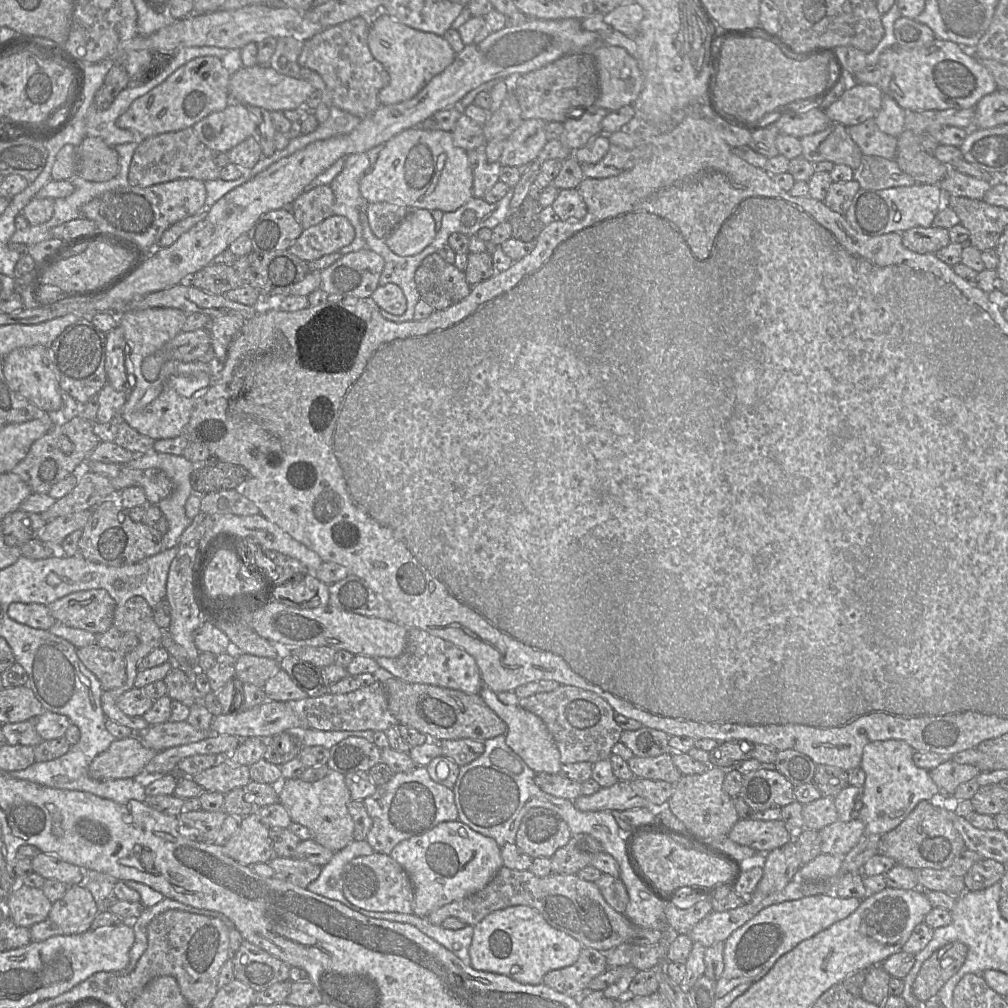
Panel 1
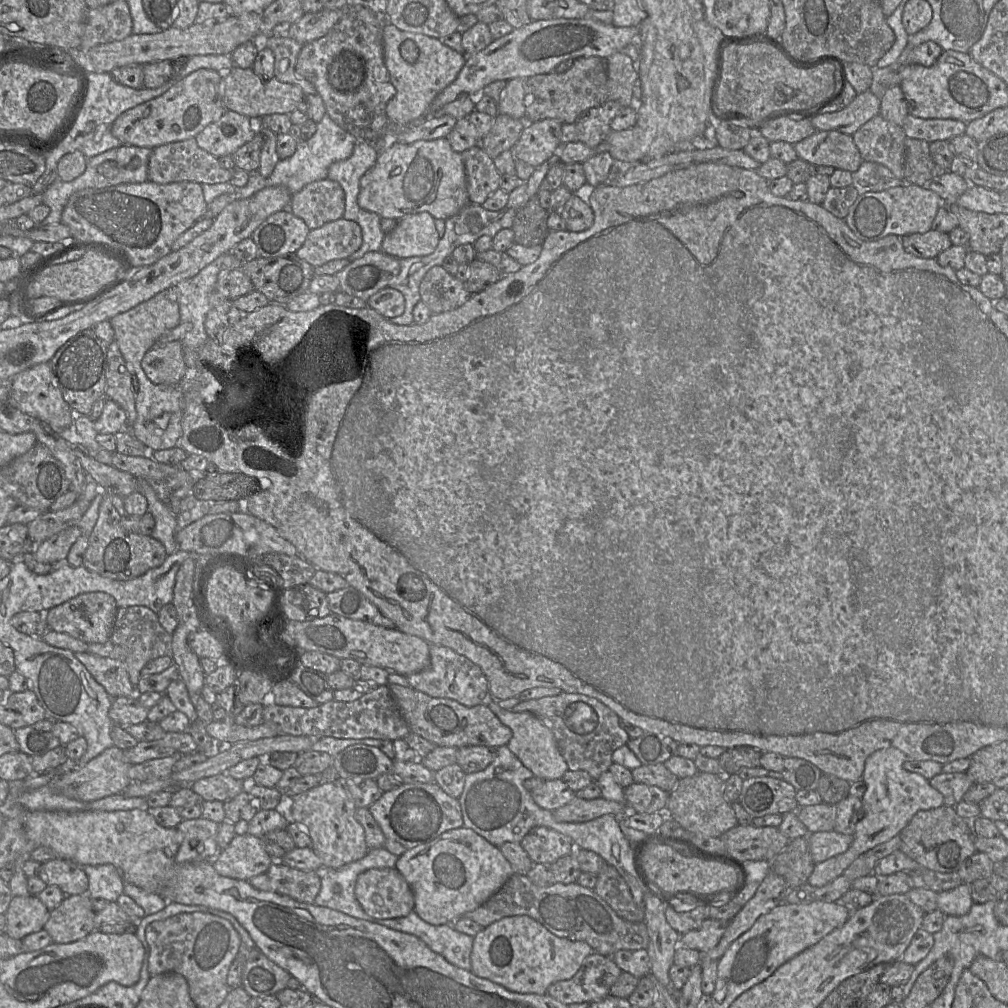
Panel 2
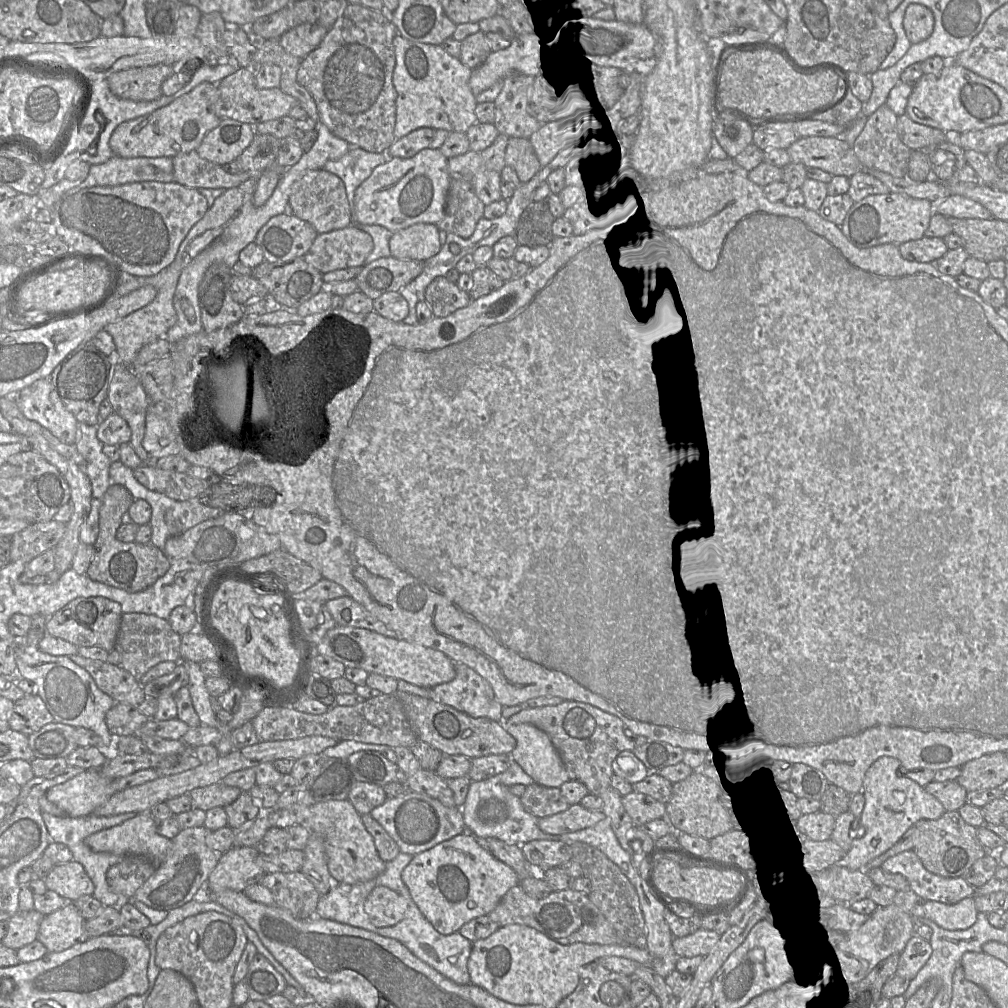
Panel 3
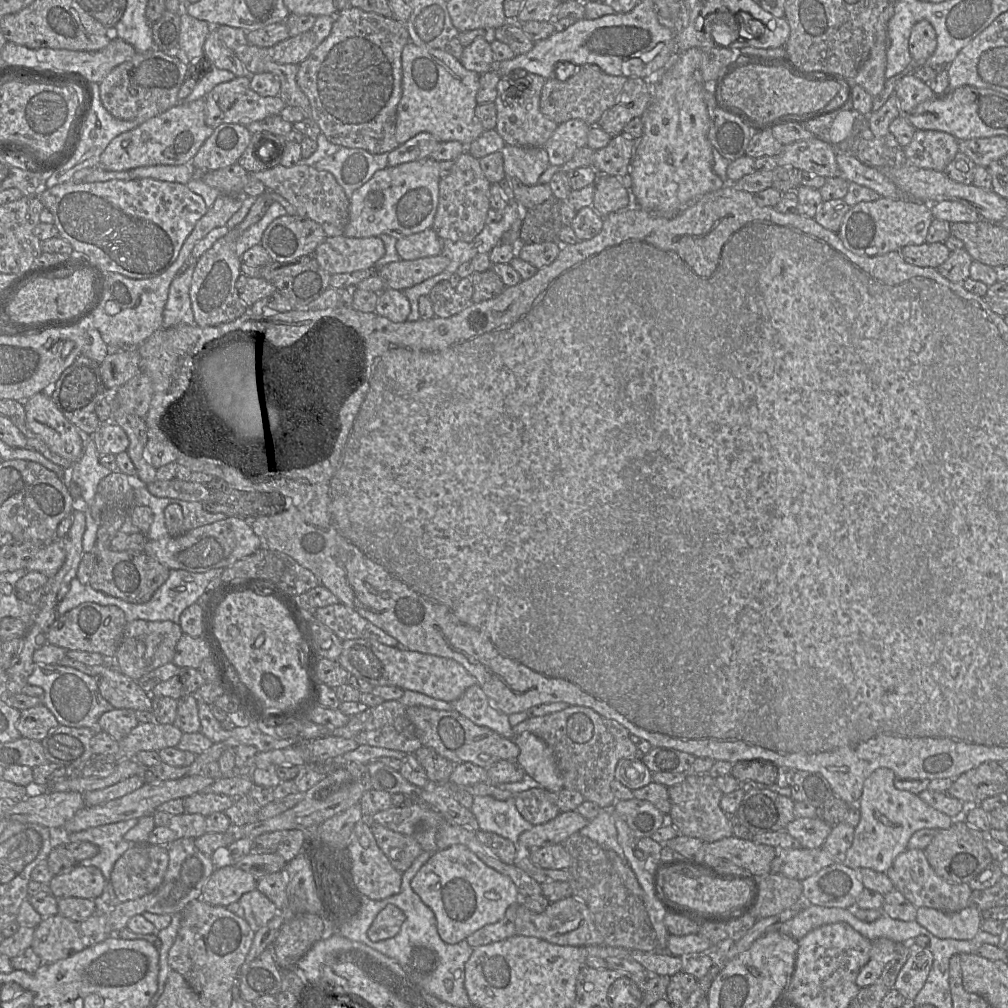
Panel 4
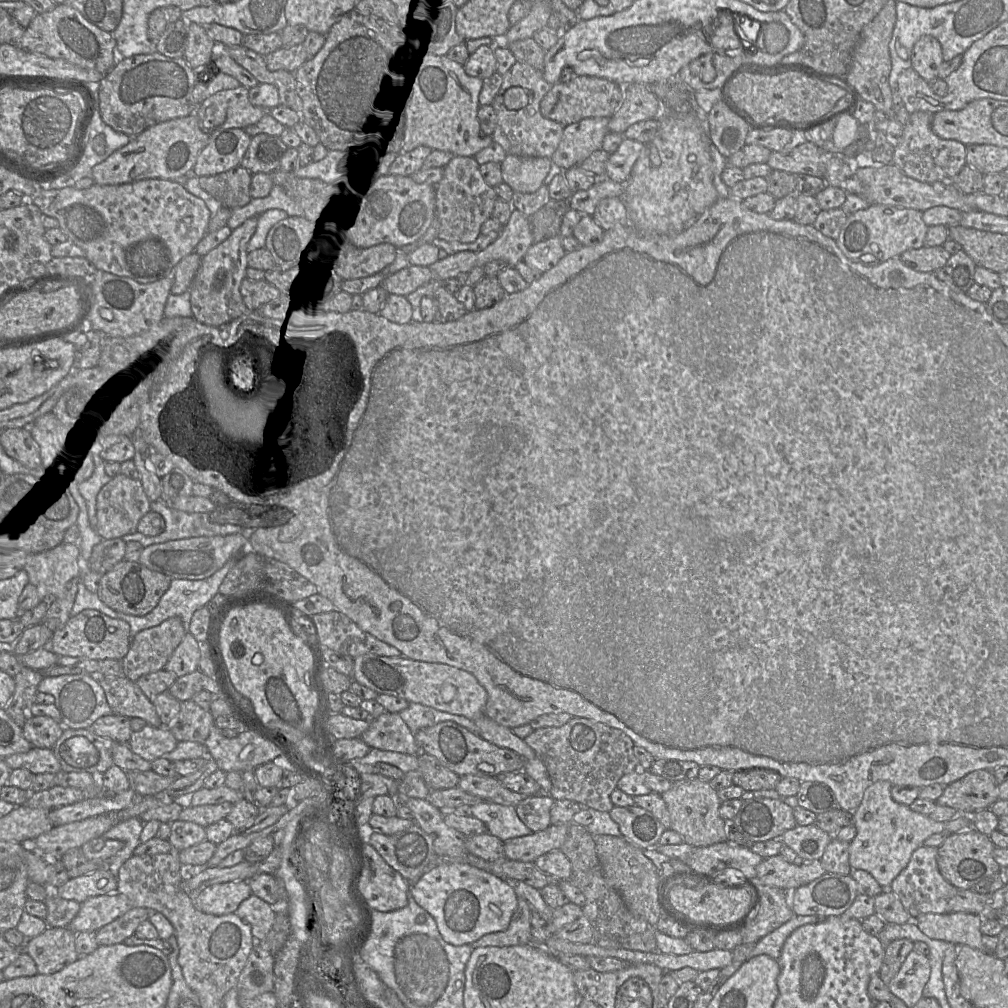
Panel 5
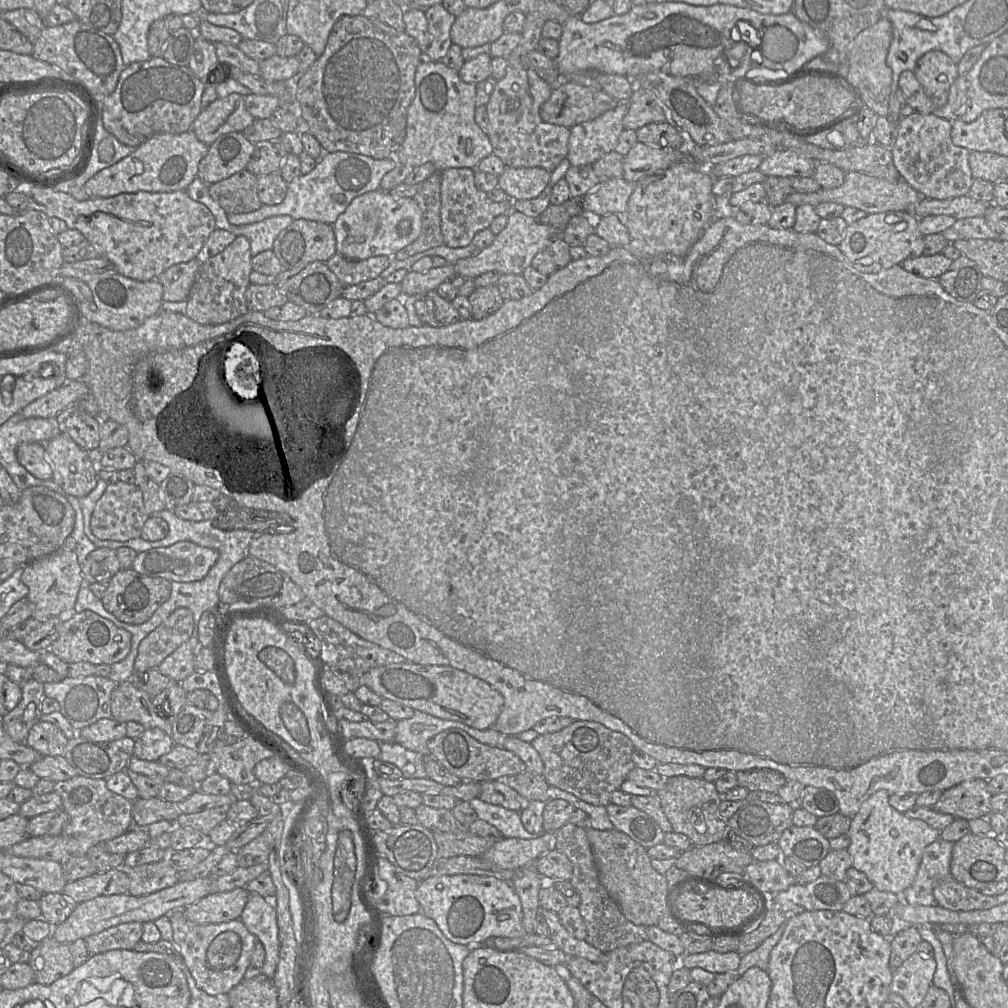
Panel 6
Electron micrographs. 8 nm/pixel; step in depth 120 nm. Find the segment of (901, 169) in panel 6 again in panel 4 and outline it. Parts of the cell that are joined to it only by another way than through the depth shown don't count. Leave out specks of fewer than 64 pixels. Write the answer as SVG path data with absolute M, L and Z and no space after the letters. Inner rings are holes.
M916 130L911 142L904 147L907 165L939 172L945 172L958 152L959 141L953 135L937 130Z

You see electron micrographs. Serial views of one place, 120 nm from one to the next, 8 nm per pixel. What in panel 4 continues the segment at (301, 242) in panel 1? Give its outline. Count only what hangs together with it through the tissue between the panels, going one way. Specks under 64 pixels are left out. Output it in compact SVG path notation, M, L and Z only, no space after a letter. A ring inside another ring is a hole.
M327 237L313 256L320 267L331 275L352 273L372 267L385 254L379 237Z

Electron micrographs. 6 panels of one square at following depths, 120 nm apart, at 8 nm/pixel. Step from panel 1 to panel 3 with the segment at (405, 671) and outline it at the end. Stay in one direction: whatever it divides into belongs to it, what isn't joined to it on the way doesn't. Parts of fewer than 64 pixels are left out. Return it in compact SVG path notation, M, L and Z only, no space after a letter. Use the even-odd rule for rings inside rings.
M454 663L454 666L456 672L455 678L450 682L442 683L430 688L430 699L449 705L471 717L486 717L500 723L503 706L496 699L489 682L475 670L463 663Z

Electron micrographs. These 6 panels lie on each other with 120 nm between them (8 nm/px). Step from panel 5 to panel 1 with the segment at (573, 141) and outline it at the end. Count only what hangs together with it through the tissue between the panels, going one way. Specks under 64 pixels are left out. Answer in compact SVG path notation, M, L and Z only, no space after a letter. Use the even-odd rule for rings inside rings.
M541 119L524 120L505 140L499 159L501 166L530 165L548 141L546 122Z

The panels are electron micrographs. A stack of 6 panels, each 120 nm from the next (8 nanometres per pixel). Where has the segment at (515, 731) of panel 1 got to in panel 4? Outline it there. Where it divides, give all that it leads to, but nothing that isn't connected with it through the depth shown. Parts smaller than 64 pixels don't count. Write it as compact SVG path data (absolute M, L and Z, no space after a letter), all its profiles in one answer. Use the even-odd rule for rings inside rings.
M523 732L513 737L513 740L520 749L517 763L542 788L559 793L563 788L563 780L547 744L530 732Z

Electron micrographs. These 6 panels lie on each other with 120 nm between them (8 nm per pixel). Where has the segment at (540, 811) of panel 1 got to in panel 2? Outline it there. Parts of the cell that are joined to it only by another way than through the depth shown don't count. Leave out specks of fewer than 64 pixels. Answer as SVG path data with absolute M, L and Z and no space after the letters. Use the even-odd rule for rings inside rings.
M545 826L532 828L520 842L534 864L550 865L576 849L574 841Z

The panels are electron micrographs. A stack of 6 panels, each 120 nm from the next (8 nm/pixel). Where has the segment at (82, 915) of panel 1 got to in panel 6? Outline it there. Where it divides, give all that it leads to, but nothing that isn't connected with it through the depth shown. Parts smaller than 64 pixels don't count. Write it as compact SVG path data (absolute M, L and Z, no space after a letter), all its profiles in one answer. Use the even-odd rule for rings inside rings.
M51 936L32 944L29 965L34 971L35 982L42 985L52 984L74 968L70 944L58 942Z

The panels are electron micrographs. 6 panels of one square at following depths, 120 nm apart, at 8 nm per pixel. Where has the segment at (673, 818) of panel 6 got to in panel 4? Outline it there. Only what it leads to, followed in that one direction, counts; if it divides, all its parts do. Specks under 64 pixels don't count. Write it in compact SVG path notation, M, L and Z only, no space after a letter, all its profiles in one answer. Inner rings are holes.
M687 774L682 783L667 787L670 797L670 812L667 823L675 827L680 835L698 838L704 843L732 836L730 816L720 808L723 793L709 774Z

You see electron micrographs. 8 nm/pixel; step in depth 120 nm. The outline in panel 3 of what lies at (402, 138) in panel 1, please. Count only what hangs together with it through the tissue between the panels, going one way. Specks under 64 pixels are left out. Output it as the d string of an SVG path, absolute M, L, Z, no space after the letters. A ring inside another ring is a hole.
M424 149L415 156L406 159L393 157L390 161L377 166L355 190L356 222L364 225L383 226L393 233L419 223L437 225L444 218L450 182L448 158L441 153L440 149Z

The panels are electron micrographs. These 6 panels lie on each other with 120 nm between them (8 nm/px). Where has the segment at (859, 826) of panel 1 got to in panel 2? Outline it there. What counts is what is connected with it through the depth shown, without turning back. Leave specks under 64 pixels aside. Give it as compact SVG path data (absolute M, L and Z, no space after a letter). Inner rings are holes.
M835 830L808 834L809 850L815 864L846 852L853 842L853 835Z

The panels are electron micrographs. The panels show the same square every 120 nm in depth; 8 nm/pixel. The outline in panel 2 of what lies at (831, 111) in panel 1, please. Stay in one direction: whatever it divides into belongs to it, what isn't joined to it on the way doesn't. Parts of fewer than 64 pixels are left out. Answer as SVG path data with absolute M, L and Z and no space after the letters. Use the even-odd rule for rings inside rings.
M870 90L857 94L843 109L811 116L811 124L817 131L836 130L852 135L864 123L879 114L880 99Z

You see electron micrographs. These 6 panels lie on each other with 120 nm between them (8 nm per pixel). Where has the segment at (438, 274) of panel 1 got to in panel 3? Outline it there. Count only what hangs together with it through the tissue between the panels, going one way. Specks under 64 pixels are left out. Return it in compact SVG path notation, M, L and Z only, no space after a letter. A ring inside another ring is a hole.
M440 276L427 286L425 300L434 317L445 317L466 307L472 299L470 294L461 290L456 283Z

